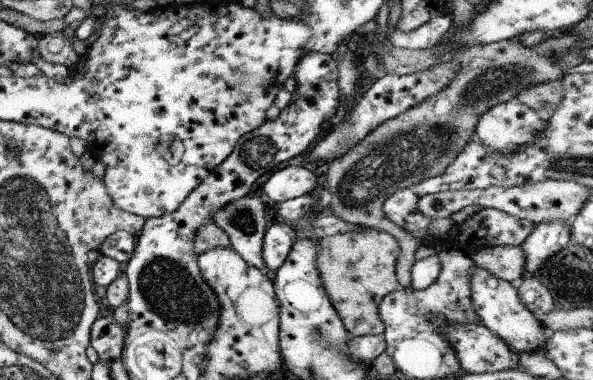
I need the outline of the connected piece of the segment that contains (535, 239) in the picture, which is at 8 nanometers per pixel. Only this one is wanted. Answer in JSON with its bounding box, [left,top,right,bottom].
[520,222,569,277]

